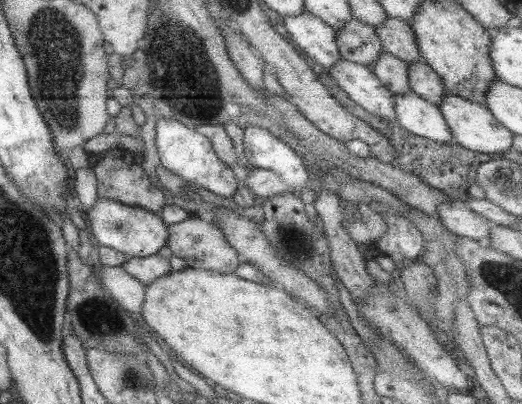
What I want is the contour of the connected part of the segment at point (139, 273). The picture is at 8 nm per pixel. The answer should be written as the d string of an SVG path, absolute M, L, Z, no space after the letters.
M153 254L146 258L129 257L129 260L123 261L121 268L132 278L141 282L143 286L147 286L155 278L171 272L168 259L159 254Z

